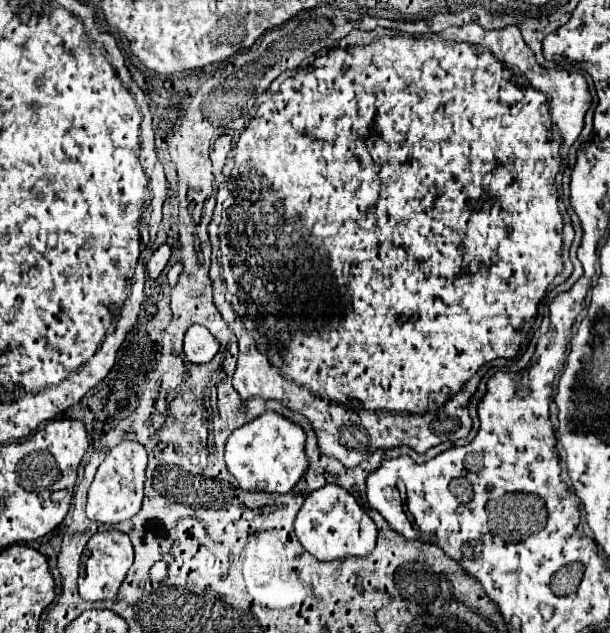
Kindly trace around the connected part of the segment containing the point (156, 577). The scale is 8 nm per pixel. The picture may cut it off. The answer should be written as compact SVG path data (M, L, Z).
M156 562L152 568L150 568L150 582L152 584L160 584L164 582L168 570L166 570L166 562Z

